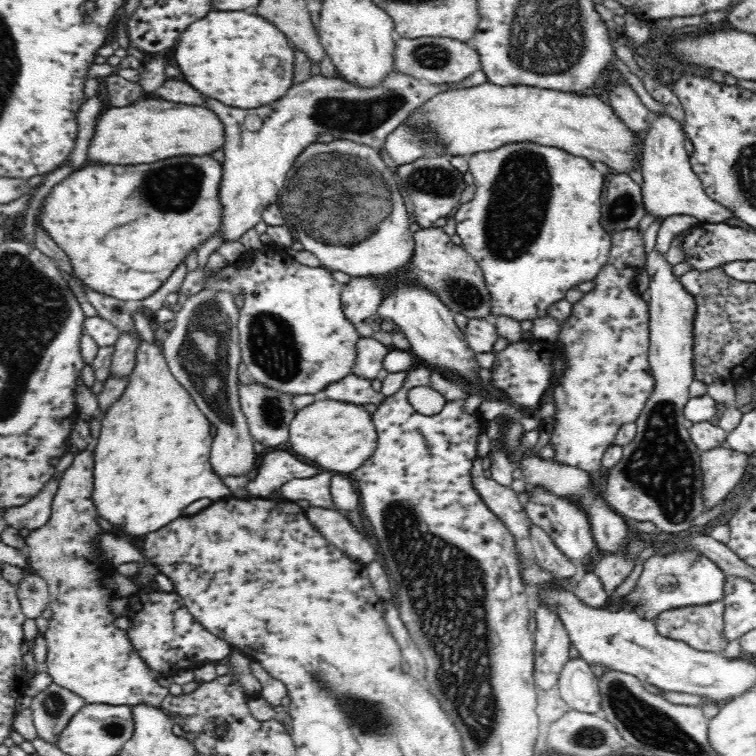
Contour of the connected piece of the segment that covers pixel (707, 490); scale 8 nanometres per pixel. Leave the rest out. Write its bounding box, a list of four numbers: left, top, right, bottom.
[701,445,749,510]

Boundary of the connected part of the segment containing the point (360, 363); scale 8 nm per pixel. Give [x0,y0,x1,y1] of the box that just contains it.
[352,336,391,380]

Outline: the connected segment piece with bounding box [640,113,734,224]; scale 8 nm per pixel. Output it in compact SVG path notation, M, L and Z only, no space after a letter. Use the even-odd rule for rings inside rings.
M667 113L656 115L650 123L643 137L644 150L640 164L643 176L640 191L644 211L654 216L655 220L674 214L688 214L701 222L730 224L734 220L734 213L707 195L701 180L691 167L689 156L684 149L684 133L682 124Z

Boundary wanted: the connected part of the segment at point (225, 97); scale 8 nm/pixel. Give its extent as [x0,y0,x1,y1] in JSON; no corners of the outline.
[174,12,294,108]

